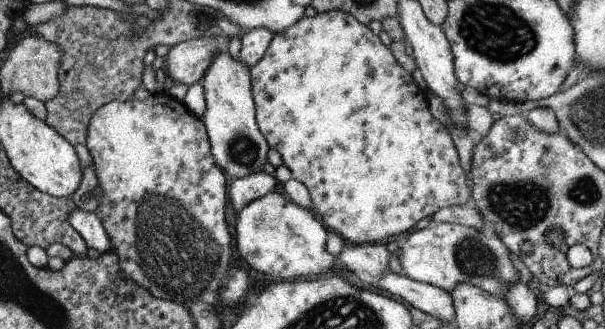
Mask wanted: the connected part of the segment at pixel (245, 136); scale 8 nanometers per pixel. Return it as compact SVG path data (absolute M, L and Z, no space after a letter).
M226 48L218 52L205 71L201 84L205 93L206 109L200 118L205 122L210 143L213 144L213 158L230 177L246 177L258 170L267 162L266 154L270 149L268 141L262 135L260 125L257 123L257 108L253 95L253 84L249 68L242 60L233 58Z

